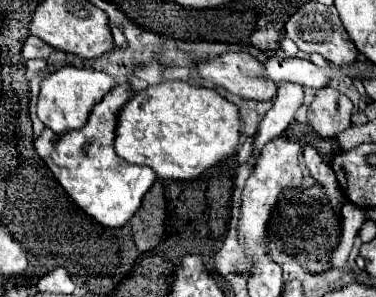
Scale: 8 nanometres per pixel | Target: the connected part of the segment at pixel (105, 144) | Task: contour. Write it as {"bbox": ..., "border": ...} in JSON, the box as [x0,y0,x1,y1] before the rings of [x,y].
{"bbox":[37,81,157,229],"border":[[[129,81],[121,83],[117,89],[107,93],[99,105],[89,113],[87,123],[81,129],[67,133],[53,133],[43,129],[37,139],[37,153],[53,171],[55,179],[61,183],[65,193],[99,225],[117,229],[123,227],[139,209],[143,195],[151,189],[157,175],[149,167],[129,165],[117,157],[113,149],[113,129],[121,105],[131,97]]]}

